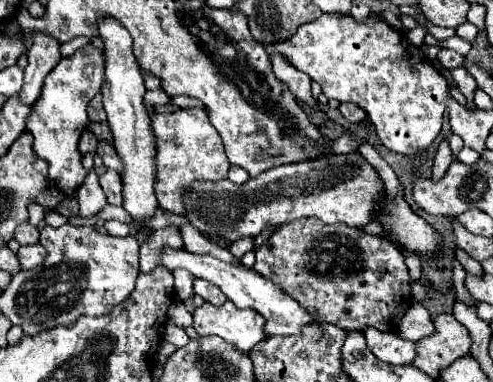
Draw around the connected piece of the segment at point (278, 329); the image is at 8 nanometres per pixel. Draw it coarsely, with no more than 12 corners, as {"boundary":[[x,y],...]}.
{"boundary":[[164,247],[168,271],[206,279],[266,319],[266,337],[310,323],[306,309],[262,279],[210,255]]}

